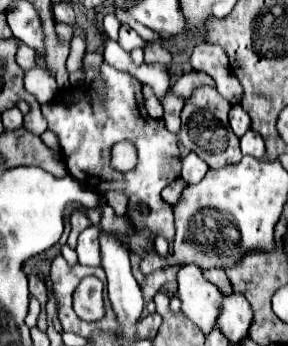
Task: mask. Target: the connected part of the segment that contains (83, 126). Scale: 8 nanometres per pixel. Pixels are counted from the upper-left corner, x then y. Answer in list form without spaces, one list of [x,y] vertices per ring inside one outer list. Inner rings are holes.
[[[106,61],[100,65],[100,73],[106,81],[106,103],[100,105],[96,97],[84,95],[80,101],[64,107],[60,99],[54,99],[42,105],[42,115],[48,121],[48,131],[56,133],[60,147],[66,148],[66,167],[74,179],[82,184],[94,182],[94,189],[100,182],[114,183],[116,189],[122,189],[130,197],[128,207],[136,207],[136,203],[150,207],[150,213],[144,217],[144,225],[152,231],[152,235],[160,231],[166,239],[172,239],[174,215],[172,207],[160,197],[160,191],[180,175],[178,137],[164,127],[162,119],[152,119],[146,115],[142,107],[142,83],[136,77],[114,69]],[[120,141],[134,143],[138,153],[136,167],[126,173],[120,173],[110,165],[110,149]]]

